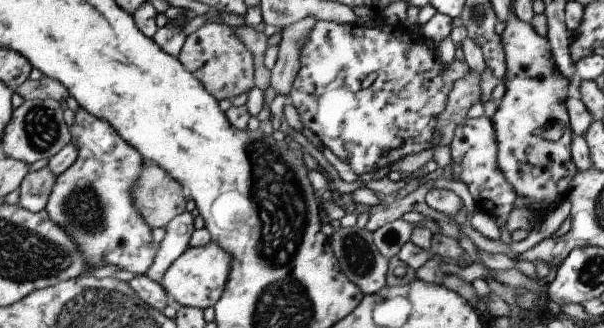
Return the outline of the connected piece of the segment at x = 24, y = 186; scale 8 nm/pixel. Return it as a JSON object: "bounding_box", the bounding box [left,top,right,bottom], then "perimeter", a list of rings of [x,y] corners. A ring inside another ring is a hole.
{"bounding_box":[18,166,56,213],"perimeter":[[[45,166],[39,170],[29,172],[19,184],[18,204],[31,213],[43,210],[53,187],[56,175]]]}

